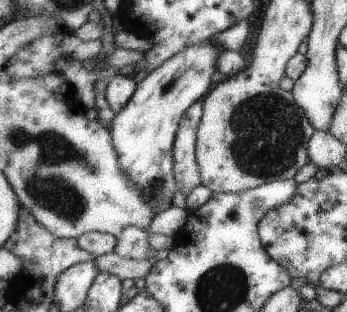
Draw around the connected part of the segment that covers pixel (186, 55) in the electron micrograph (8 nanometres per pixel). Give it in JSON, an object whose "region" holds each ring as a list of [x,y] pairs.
{"region":[[[215,41],[181,49],[137,82],[133,97],[111,122],[109,130],[119,167],[137,185],[141,197],[157,209],[155,217],[173,206],[178,189],[173,173],[173,146],[180,119],[188,107],[202,100],[213,87],[211,77],[218,70],[214,63],[223,51]]]}

